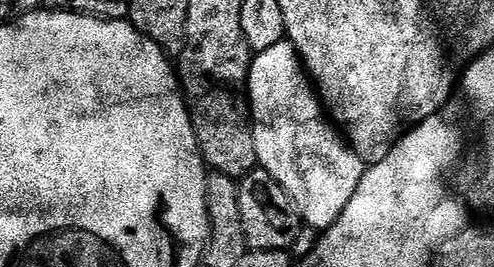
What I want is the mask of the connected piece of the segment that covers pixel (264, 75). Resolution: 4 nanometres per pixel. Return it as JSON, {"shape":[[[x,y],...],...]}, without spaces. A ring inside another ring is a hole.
{"shape":[[[292,42],[275,43],[254,54],[247,98],[260,166],[287,189],[304,222],[316,229],[330,227],[359,189],[367,163],[331,122]]]}

